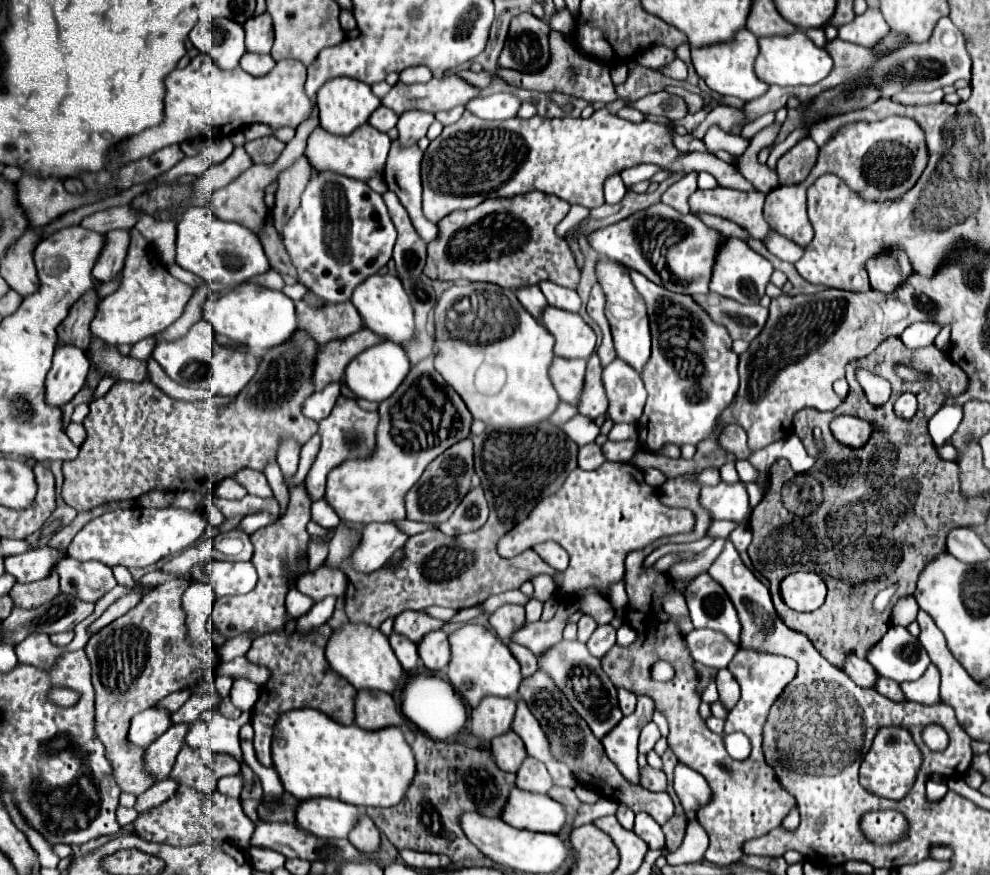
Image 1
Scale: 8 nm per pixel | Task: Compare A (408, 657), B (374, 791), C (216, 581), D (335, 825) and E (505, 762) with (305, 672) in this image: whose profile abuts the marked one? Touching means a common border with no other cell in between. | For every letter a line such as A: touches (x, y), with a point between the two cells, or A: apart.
A: apart
B: touches (301, 708)
C: apart
D: apart
E: apart

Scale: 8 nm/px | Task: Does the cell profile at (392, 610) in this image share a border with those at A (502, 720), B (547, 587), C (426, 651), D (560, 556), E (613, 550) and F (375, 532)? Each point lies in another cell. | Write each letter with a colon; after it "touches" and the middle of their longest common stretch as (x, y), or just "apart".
A: apart
B: touches (542, 574)
C: apart
D: touches (545, 561)
E: touches (537, 503)
F: touches (370, 573)

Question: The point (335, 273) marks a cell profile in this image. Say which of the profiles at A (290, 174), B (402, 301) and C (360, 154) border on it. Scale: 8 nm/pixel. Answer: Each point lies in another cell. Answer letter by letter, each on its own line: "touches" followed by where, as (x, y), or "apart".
A: touches (298, 201)
B: touches (361, 283)
C: touches (342, 174)

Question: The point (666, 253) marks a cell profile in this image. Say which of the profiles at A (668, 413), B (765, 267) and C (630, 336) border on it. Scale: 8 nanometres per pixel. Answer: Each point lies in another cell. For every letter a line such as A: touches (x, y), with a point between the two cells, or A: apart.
A: touches (658, 283)
B: touches (715, 262)
C: touches (614, 260)

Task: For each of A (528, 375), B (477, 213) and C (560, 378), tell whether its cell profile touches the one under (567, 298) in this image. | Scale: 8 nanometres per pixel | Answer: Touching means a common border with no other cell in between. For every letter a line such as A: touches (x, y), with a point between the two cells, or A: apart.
A: apart
B: touches (558, 284)
C: apart

